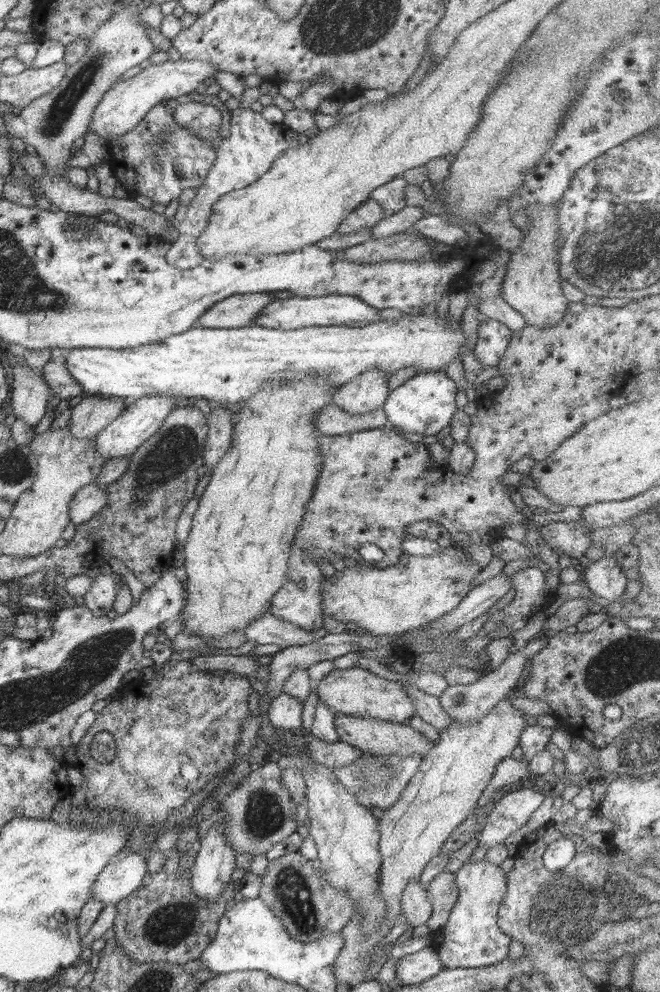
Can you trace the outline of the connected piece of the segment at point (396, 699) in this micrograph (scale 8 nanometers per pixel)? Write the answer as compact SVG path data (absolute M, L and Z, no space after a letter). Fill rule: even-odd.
M358 666L346 669L335 668L316 683L315 691L319 700L327 704L334 712L408 724L409 718L417 714L414 703L408 698L400 682L384 679L377 672Z

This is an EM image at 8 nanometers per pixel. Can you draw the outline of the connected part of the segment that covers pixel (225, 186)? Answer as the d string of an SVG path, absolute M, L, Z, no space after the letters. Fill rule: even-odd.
M241 108L232 110L231 133L220 142L216 149L214 164L206 176L202 186L197 188L196 196L190 204L178 206L174 215L173 226L178 230L179 236L171 243L165 252L165 259L172 266L180 270L192 269L204 261L203 255L198 252L196 239L206 228L211 215L213 204L224 194L234 190L246 188L266 174L274 161L286 150L301 145L298 142L298 133L281 123L270 123L264 119L262 113L252 109Z

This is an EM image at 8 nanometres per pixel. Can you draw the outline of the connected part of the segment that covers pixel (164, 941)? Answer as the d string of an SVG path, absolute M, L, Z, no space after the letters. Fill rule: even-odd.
M196 848L180 855L178 869L167 874L164 869L155 873L146 873L142 884L124 900L116 904L116 918L113 923L116 941L134 962L170 962L184 965L189 960L198 960L200 953L214 940L218 932L218 922L226 912L226 904L234 898L236 887L241 881L223 890L216 902L205 902L191 887L190 870L195 862Z

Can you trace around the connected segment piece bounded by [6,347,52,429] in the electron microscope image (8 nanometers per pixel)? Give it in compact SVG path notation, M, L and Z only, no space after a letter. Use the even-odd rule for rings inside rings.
M18 347L8 348L6 355L12 367L12 392L10 392L10 406L13 418L21 418L24 424L32 429L44 416L51 388L46 383L42 372L36 372L26 364L23 358L24 351Z

